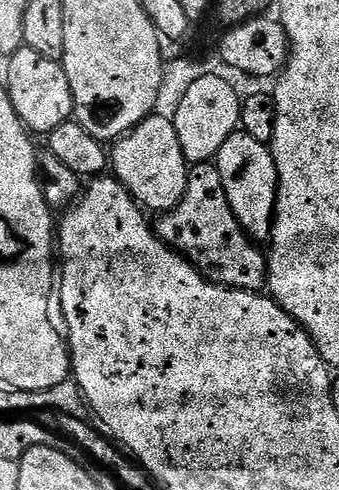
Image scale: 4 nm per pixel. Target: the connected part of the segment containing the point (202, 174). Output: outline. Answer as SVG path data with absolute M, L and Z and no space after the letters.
M217 163L196 164L190 168L190 177L184 198L170 212L163 212L157 217L156 231L165 244L176 252L181 252L206 280L225 288L239 288L249 292L262 292L268 284L268 256L257 243L247 236L240 226L232 206L228 206L228 194L224 194L224 182L220 182L220 170Z

